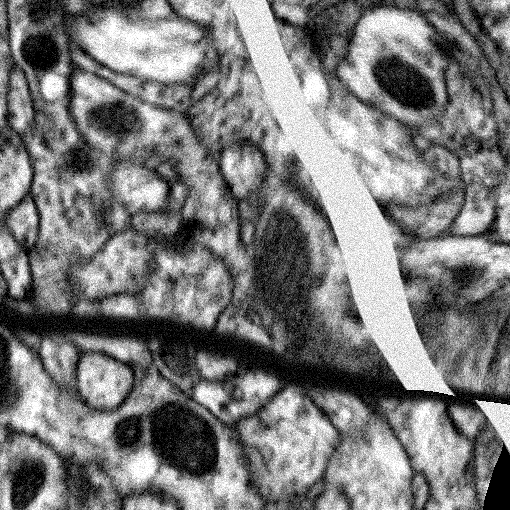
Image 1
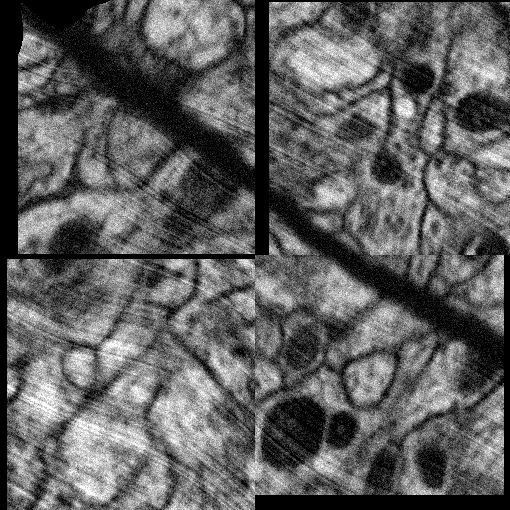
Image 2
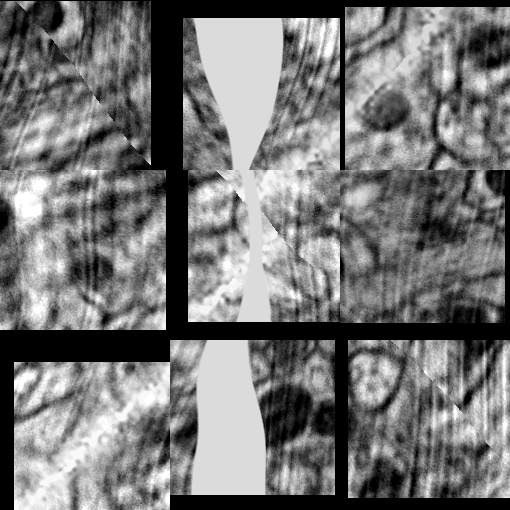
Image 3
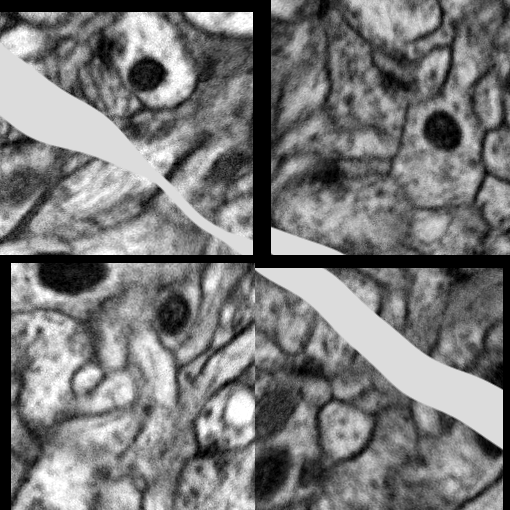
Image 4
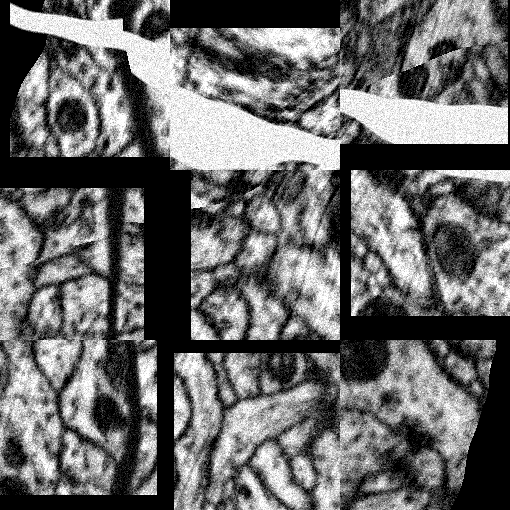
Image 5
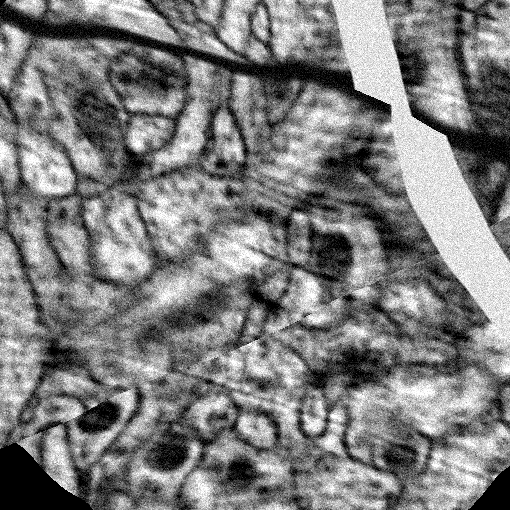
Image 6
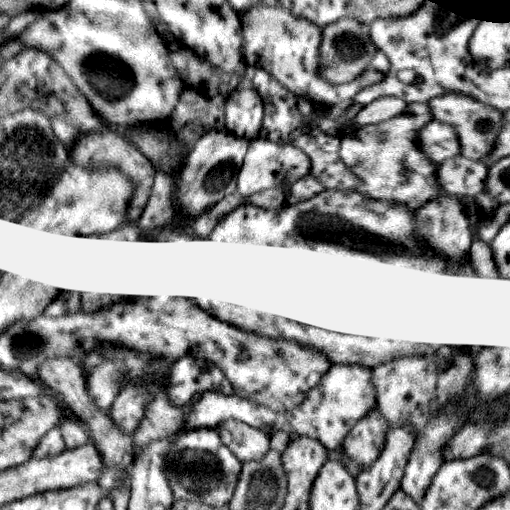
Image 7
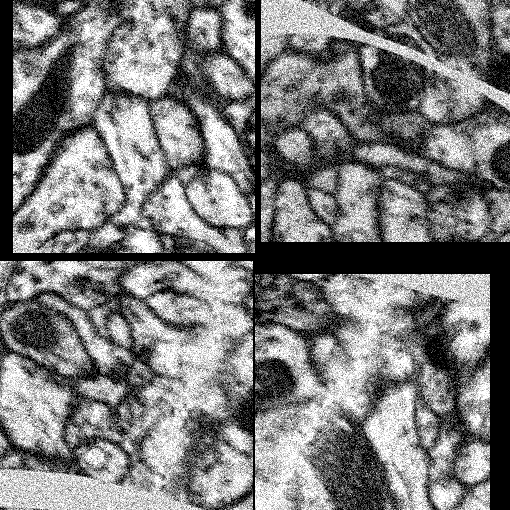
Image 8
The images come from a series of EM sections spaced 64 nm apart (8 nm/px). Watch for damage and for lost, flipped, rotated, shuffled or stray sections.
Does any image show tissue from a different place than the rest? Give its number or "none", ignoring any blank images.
none

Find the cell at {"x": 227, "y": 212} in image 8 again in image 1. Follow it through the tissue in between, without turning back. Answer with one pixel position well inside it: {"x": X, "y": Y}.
{"x": 104, "y": 382}

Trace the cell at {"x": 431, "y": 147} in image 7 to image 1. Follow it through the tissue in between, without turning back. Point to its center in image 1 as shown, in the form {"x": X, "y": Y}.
{"x": 20, "y": 111}

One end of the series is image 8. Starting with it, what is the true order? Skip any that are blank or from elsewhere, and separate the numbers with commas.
8, 7, 6, 5, 4, 3, 2, 1

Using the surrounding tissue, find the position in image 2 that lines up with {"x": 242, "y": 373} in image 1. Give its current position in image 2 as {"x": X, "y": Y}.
{"x": 246, "y": 360}

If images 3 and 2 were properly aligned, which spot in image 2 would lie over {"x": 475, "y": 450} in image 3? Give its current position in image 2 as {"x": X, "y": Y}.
{"x": 459, "y": 412}

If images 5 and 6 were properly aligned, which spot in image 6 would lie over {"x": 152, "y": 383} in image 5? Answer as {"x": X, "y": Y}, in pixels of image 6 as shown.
{"x": 157, "y": 78}

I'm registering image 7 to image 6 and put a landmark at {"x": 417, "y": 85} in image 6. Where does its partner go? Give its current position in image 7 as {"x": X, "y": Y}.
{"x": 24, "y": 317}

